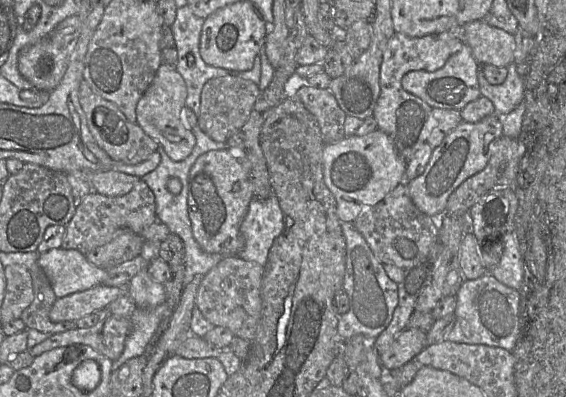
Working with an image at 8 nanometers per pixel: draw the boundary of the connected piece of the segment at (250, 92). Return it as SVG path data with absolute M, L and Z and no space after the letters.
M226 75L206 82L201 92L197 126L216 142L227 143L247 122L261 94L259 86L237 75Z

